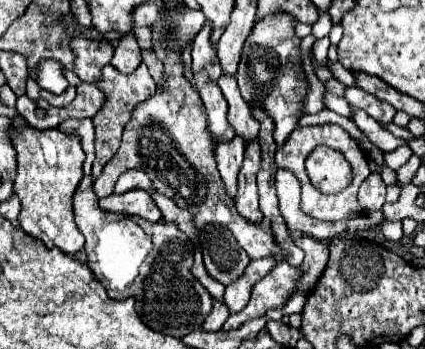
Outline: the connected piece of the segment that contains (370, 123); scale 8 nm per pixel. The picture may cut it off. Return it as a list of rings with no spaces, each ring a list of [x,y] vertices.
[[[353,108],[353,120],[367,134],[367,138],[373,142],[373,145],[383,152],[390,152],[407,144],[405,140],[395,138],[391,132],[387,132],[385,128],[381,128],[381,124],[377,120],[373,120],[371,116],[367,116],[359,108]]]

